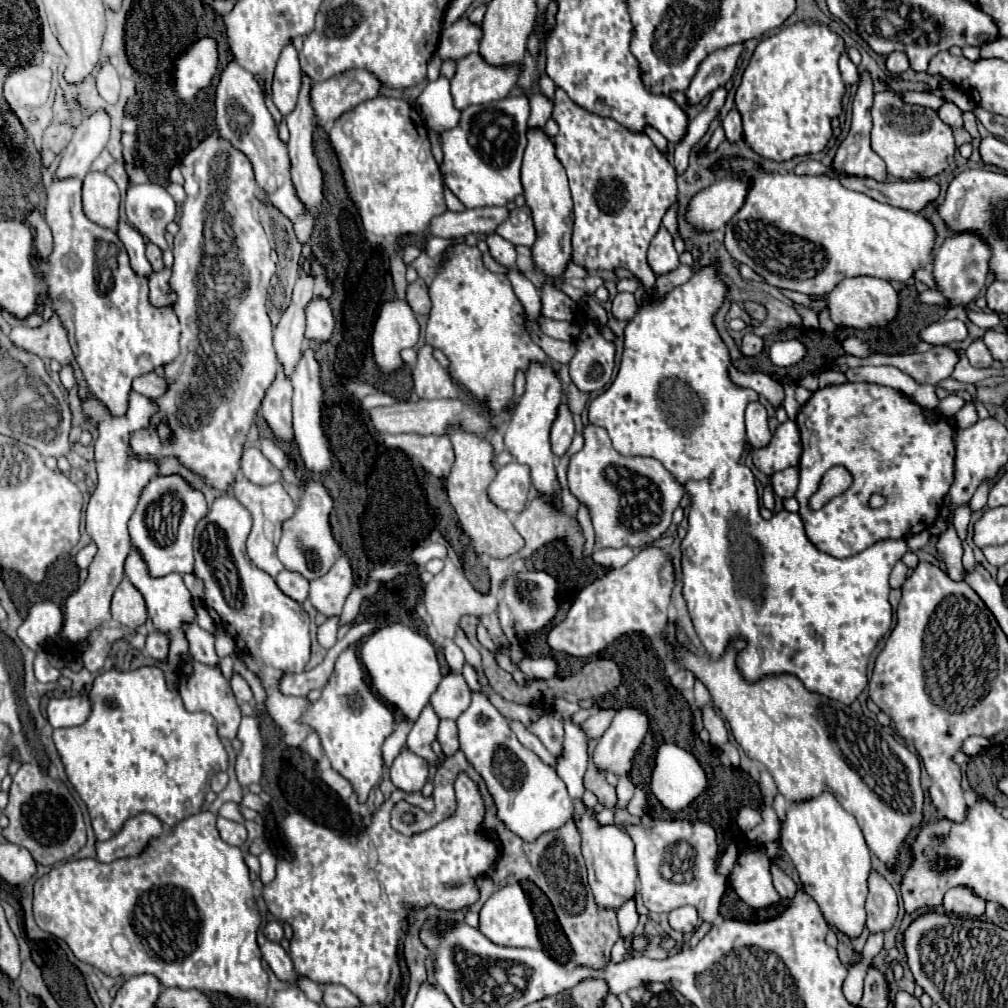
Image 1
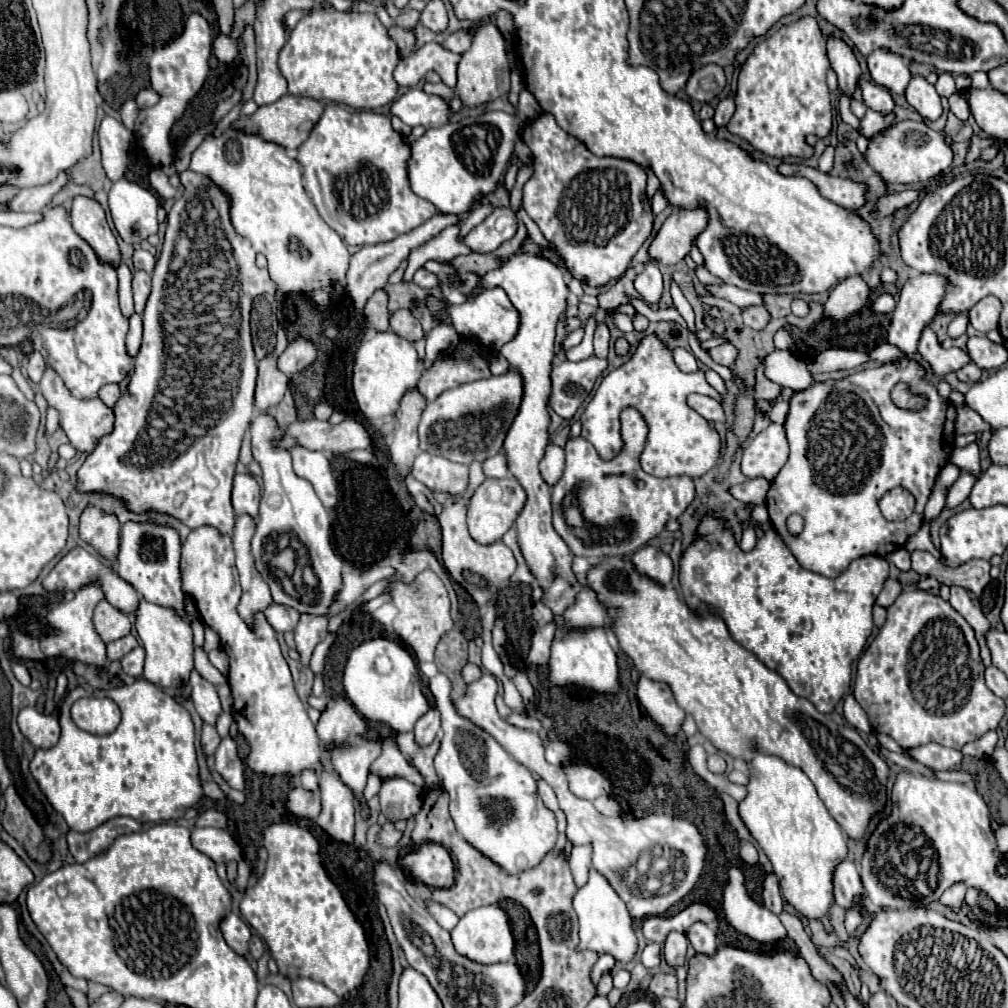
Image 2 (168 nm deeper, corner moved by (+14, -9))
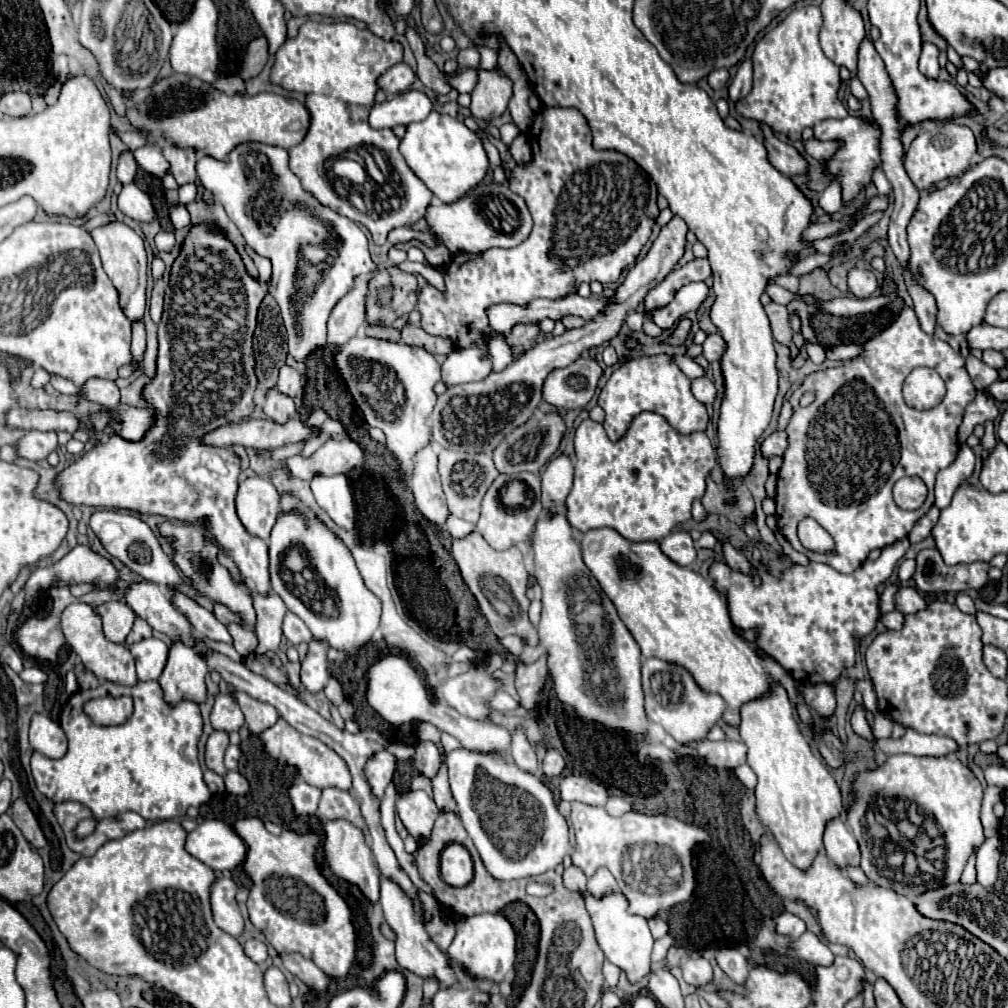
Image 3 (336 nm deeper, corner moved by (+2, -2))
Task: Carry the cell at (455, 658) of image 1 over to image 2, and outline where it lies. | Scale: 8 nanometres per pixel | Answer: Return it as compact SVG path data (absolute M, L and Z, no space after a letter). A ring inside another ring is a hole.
M436 674L430 678L430 692L436 698L436 708L442 714L442 742L434 758L436 774L442 788L450 794L450 814L456 830L476 848L482 850L492 862L498 862L506 872L516 874L534 868L556 844L556 816L548 810L536 792L536 780L532 772L514 760L490 734L478 728L468 718L460 716L452 700L452 682L446 674Z

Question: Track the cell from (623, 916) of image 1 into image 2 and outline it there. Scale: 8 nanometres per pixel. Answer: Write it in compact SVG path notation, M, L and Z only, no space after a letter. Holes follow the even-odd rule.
M602 954L602 956L598 958L598 962L594 964L594 970L592 970L594 984L598 984L598 980L600 980L602 972L604 972L604 970L608 970L608 968L614 968L614 958L612 958L610 954Z

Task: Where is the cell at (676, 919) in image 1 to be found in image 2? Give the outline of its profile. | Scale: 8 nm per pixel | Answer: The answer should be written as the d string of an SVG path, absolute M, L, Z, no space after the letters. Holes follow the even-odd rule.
M672 930L672 932L666 936L664 956L666 956L666 960L668 960L668 964L670 964L672 968L676 968L676 966L680 966L680 964L686 962L686 946L688 946L686 934Z

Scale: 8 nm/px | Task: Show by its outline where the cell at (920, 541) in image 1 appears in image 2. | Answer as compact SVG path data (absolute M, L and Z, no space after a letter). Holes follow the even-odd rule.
M900 548L900 550L892 552L892 554L890 554L890 556L886 556L886 558L888 558L888 562L896 564L902 572L910 570L910 552L908 552L906 548Z

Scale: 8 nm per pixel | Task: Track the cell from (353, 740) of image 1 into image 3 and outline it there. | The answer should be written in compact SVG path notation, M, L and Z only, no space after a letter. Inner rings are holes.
M330 821L330 823L324 823L324 837L326 837L324 853L326 853L326 863L328 863L330 871L340 879L358 885L360 891L364 893L364 897L368 899L368 903L376 905L380 899L380 895L378 895L380 871L376 867L374 855L370 851L370 845L366 843L364 833L348 821Z

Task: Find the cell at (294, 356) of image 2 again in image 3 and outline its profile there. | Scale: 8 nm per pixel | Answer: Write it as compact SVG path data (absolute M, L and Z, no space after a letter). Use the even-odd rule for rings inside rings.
M284 365L282 371L280 371L276 389L278 389L282 395L288 395L288 397L292 397L292 399L300 397L300 395L302 395L302 385L300 385L300 375L298 375L298 371L296 371L294 367Z

